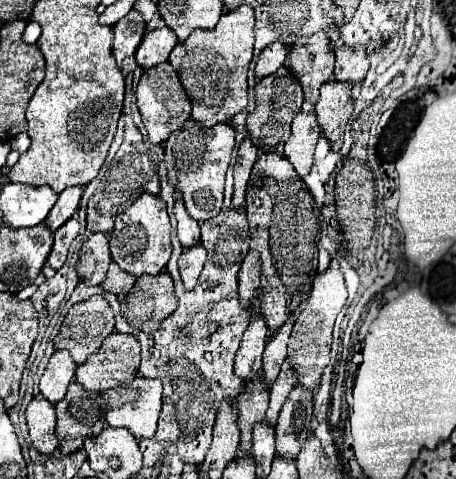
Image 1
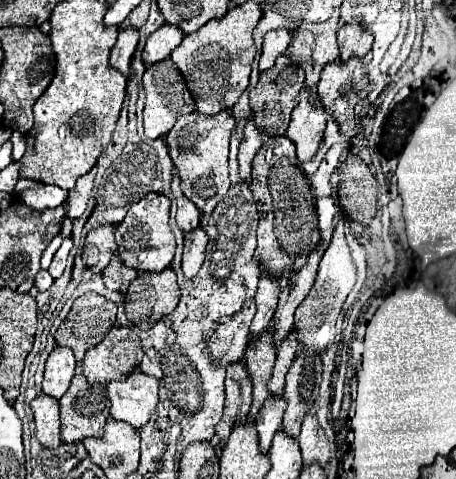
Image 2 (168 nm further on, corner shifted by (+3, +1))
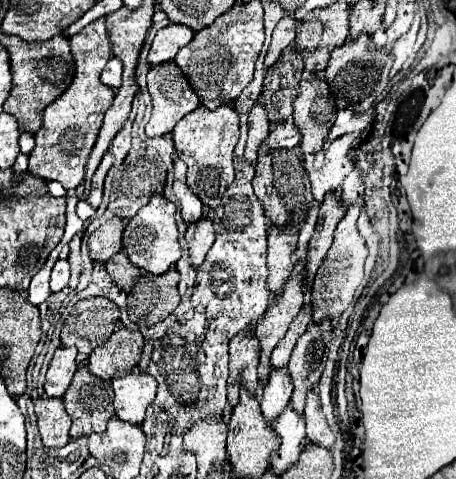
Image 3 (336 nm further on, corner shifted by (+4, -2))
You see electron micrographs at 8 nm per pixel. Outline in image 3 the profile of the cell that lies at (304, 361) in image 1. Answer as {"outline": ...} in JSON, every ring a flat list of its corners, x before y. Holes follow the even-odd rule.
{"outline":[[358,205,348,207,344,219,338,223,338,227,334,231,334,243,328,249,328,255,322,261,322,265,320,265,320,269,318,269,316,277,314,277,314,285,310,289,310,295,312,295,312,301,310,301,312,321,338,319,346,311,346,307,350,305,350,301,354,297,354,291,362,283,364,261,366,261,368,249,366,249,364,239,358,235,358,229,356,229,358,213,360,213]]}

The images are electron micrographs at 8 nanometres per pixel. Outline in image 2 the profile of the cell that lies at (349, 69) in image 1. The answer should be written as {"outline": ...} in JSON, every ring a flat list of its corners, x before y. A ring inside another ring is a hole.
{"outline":[[347,22,339,28,339,50,341,62,347,62,351,56,365,56,371,50,373,34,365,28,363,22]]}

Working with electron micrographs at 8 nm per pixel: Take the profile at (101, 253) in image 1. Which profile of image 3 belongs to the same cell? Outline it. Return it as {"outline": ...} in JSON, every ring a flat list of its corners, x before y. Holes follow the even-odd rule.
{"outline":[[112,217,104,225,100,225,96,231,88,237,88,251,92,261,106,263,114,253,120,251,120,239,124,231,124,221,118,217]]}

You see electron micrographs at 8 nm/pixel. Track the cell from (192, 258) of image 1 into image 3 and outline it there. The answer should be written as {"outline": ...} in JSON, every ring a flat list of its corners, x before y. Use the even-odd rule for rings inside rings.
{"outline":[[202,217,198,223,188,225,188,231,186,231,184,237,188,241,190,265,192,267,200,267,202,261,204,261,204,257,206,257,206,251,214,243,214,227,212,227,212,221]]}

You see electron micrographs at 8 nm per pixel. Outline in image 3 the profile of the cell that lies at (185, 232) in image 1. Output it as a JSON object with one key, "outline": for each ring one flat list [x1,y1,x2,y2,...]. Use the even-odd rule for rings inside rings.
{"outline":[[180,159,174,161,174,185,172,191,180,203,180,213,186,225,196,223,202,217,202,203,192,191,186,187,186,167]]}

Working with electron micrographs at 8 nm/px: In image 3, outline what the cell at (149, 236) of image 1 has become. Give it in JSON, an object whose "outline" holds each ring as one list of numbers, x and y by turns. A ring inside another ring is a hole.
{"outline":[[154,195,148,205,144,205,126,225,122,235,122,251,128,255,128,259,144,269,146,273,162,275,180,259,180,245,178,245,178,229,174,221,176,205,168,201,164,195]]}

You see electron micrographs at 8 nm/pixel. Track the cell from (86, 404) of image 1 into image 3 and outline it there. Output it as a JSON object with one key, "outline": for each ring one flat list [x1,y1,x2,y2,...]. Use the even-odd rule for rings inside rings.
{"outline":[[86,367,76,371,62,401,72,419,70,437,90,437,92,433,102,433,114,415,110,381,96,379]]}

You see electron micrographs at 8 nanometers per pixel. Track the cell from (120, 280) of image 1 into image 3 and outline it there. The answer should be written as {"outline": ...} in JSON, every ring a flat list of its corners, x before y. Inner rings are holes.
{"outline":[[122,251,110,257,110,261,106,263,106,271,108,271,108,275,112,277,112,283,114,283,116,287,120,287,122,291,130,291,130,287,132,287,132,285,138,281,138,277,140,277,140,269,134,267]]}

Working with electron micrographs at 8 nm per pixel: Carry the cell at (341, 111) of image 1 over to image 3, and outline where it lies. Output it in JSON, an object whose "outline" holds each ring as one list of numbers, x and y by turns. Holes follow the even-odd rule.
{"outline":[[360,35,356,41,348,41,346,45,332,51,332,57,328,61,328,67,324,71,326,83,330,87,330,93,336,101,338,109,350,109,356,115,364,113,372,105,384,99,386,87,388,87,388,73,392,67,392,57,386,51,376,49,372,39,368,35]]}

